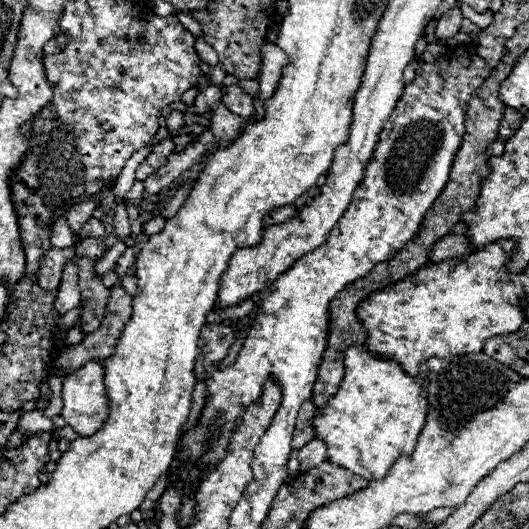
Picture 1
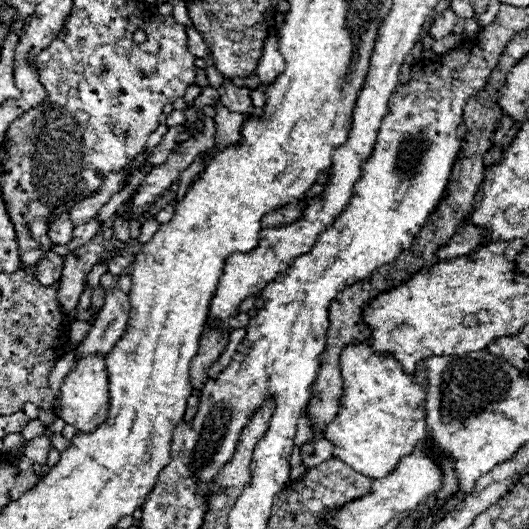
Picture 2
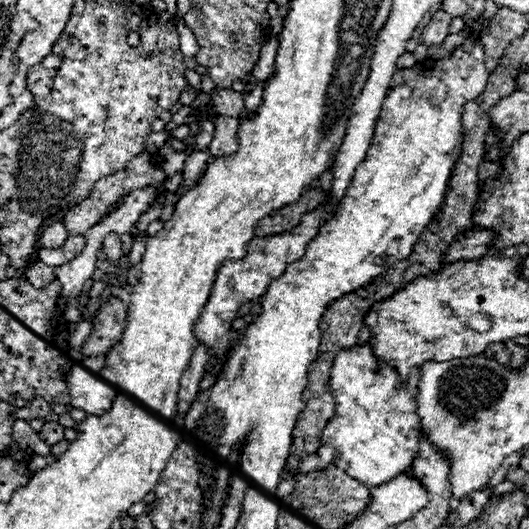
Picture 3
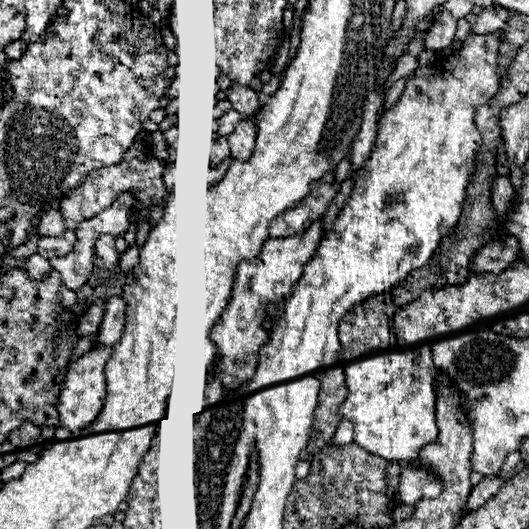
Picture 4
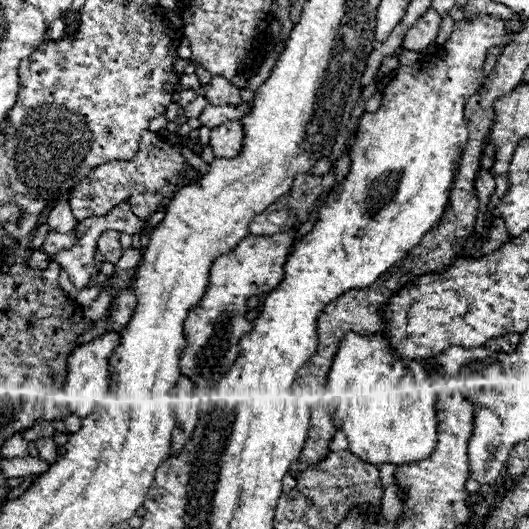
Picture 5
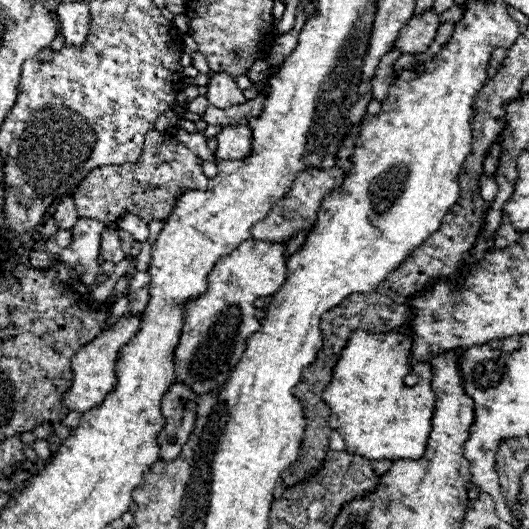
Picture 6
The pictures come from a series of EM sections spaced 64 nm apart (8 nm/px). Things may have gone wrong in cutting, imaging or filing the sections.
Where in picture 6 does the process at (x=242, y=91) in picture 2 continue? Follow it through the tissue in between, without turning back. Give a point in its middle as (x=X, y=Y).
(x=222, y=92)

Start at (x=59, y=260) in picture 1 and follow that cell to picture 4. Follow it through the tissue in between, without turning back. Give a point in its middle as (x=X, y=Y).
(x=37, y=266)

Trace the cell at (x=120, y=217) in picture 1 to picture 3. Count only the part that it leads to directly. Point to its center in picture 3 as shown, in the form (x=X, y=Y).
(x=112, y=244)

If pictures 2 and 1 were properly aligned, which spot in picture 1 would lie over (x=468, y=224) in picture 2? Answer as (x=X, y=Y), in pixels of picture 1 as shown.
(x=468, y=224)

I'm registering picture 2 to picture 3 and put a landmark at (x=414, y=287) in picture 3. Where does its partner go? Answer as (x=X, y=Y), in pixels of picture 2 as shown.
(x=418, y=281)

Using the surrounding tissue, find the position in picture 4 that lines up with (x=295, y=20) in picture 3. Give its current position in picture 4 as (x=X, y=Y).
(x=307, y=19)

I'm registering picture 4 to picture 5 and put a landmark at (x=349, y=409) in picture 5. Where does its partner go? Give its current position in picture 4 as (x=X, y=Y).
(x=356, y=399)

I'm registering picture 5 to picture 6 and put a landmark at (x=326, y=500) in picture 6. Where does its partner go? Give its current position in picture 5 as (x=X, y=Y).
(x=330, y=500)

